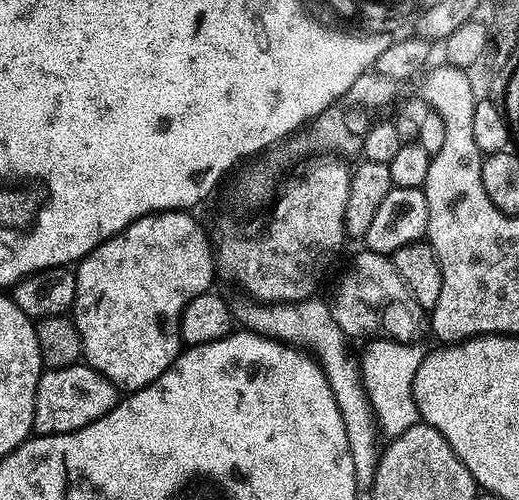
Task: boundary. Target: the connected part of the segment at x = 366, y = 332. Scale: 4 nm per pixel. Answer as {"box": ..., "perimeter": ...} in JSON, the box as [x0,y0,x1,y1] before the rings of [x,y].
{"box":[329,248,428,343],"perimeter":[[[363,248],[351,262],[351,267],[343,274],[343,279],[335,286],[335,295],[329,298],[333,320],[343,333],[352,339],[387,339],[389,341],[418,343],[423,330],[428,329],[428,315],[417,304],[413,292],[401,280],[394,261],[388,255],[378,254]]]}

